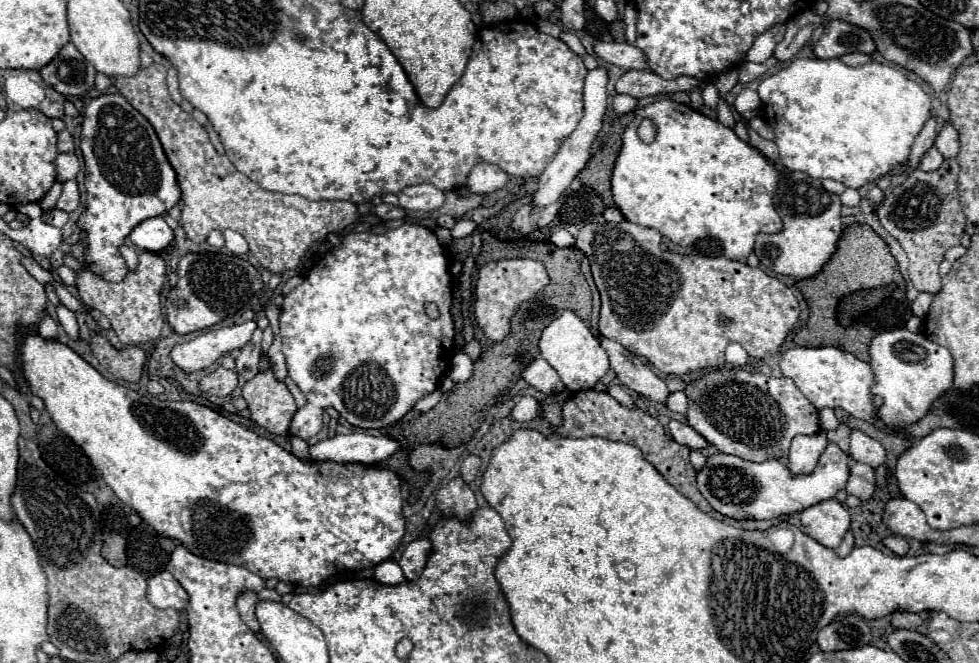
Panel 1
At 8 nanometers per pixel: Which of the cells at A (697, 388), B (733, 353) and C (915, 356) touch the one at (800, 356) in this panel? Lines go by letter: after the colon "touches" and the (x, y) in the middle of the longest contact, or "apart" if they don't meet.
A: touches (801, 392)
B: apart
C: touches (871, 393)

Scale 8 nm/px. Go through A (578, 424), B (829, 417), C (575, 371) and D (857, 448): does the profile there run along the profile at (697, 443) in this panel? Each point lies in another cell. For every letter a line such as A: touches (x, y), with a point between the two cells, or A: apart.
A: touches (675, 440)
B: apart
C: apart
D: apart

